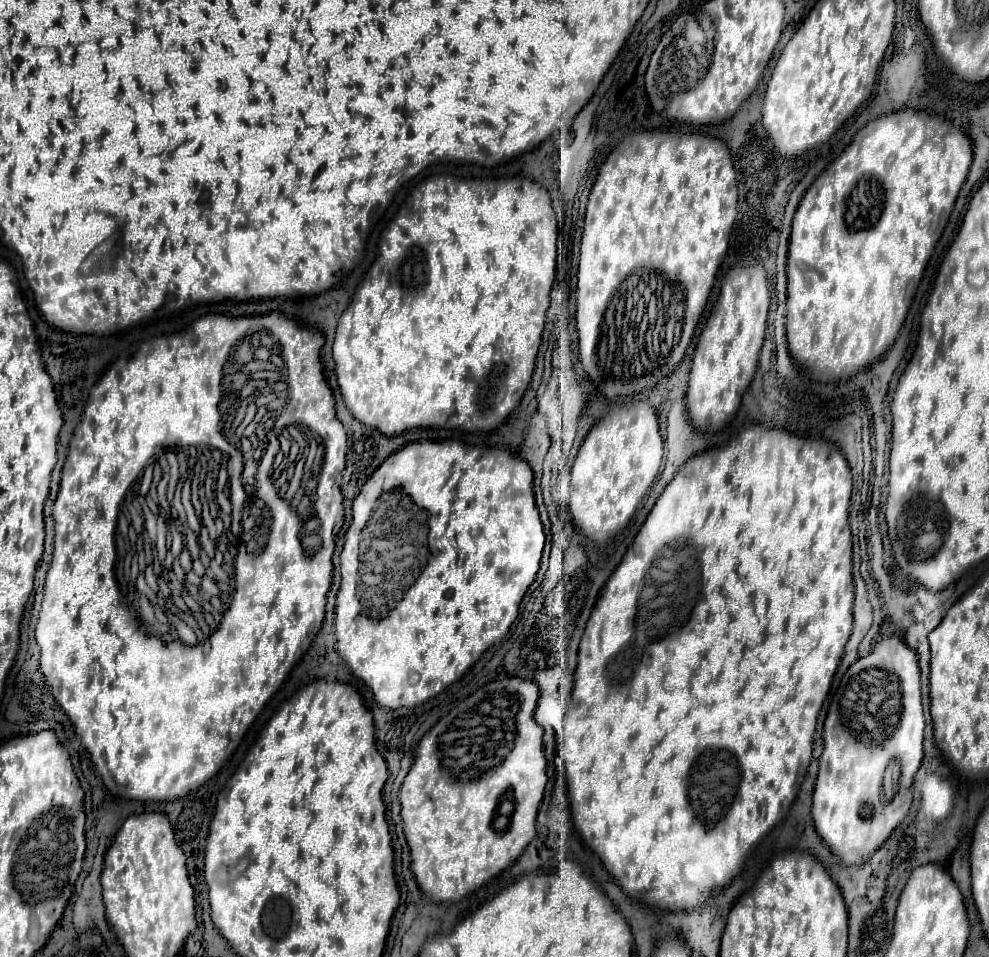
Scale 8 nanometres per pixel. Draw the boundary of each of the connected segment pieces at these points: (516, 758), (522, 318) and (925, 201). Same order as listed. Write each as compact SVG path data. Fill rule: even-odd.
M506 676L498 678L486 686L482 686L476 694L466 698L462 704L458 704L448 716L438 720L438 726L430 728L430 734L422 738L414 764L408 772L408 776L402 782L400 788L400 804L402 804L402 824L404 824L404 834L410 846L410 856L412 856L412 872L414 878L420 886L420 890L434 902L460 902L466 898L470 892L482 888L486 882L490 882L494 876L498 876L502 870L506 870L512 862L516 862L526 846L532 842L536 834L536 814L538 806L544 796L544 786L546 786L546 758L544 758L544 748L542 748L542 728L534 720L534 708L538 700L538 686L534 682L516 678L516 676Z
M440 176L429 177L414 188L398 216L390 222L386 232L382 234L380 242L380 258L370 268L366 280L358 286L350 306L342 312L336 328L334 338L334 362L336 362L336 376L340 384L340 392L348 410L364 422L366 426L376 428L386 436L402 434L410 428L460 428L466 432L492 432L510 416L510 412L520 404L532 372L536 354L542 340L542 330L546 324L546 310L550 304L550 290L556 272L556 214L550 204L550 196L542 186L530 182L530 178L496 178L456 180L441 180ZM412 264L412 278L414 282L404 282L402 266Z
M900 110L894 114L884 114L878 120L868 122L852 140L852 144L842 152L838 160L834 160L806 190L804 198L800 200L800 206L794 214L790 242L788 242L788 262L786 262L786 274L788 274L788 302L786 302L786 338L788 338L788 350L790 356L800 364L804 372L808 372L810 380L816 382L836 382L836 380L848 380L850 376L862 372L866 366L878 362L888 348L896 342L900 328L906 320L908 308L916 289L918 288L924 268L934 252L934 246L938 238L942 236L942 230L948 222L948 216L954 208L954 202L958 198L958 192L968 176L968 168L972 164L972 146L966 134L962 134L958 128L954 128L950 122L930 116L922 110Z

